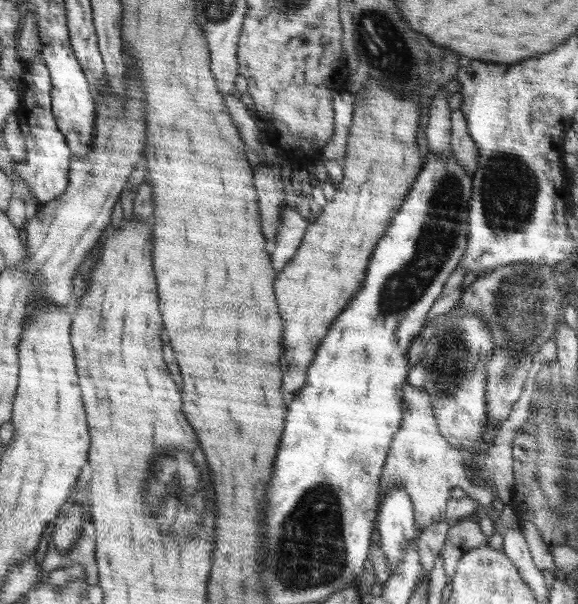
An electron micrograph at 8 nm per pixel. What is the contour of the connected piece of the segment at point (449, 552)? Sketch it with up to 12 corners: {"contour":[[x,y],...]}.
{"contour":[[451,523],[440,550],[447,584],[464,553],[487,544],[479,524]]}

